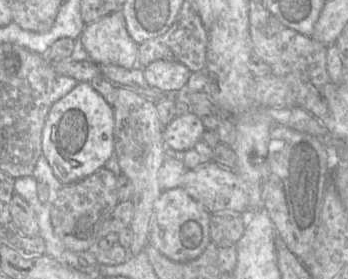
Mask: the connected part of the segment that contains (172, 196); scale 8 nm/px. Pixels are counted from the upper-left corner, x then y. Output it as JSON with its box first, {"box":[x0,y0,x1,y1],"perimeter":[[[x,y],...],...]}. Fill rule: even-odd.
{"box":[149,187,211,262],"perimeter":[[[183,187],[162,191],[153,207],[150,220],[149,243],[175,262],[189,262],[198,258],[210,243],[211,213],[194,200]]]}

